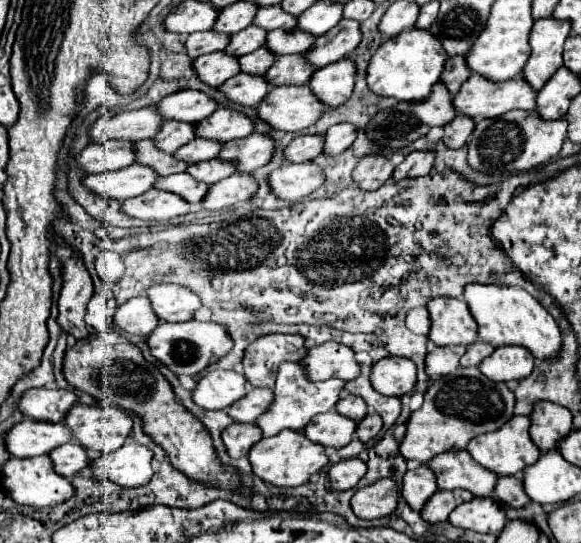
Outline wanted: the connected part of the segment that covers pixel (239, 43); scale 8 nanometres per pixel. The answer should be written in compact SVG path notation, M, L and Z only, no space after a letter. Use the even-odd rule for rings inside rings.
M248 26L248 28L232 34L232 40L228 42L228 48L224 48L224 50L232 56L244 56L244 54L250 54L256 48L264 46L264 42L266 42L266 30Z

